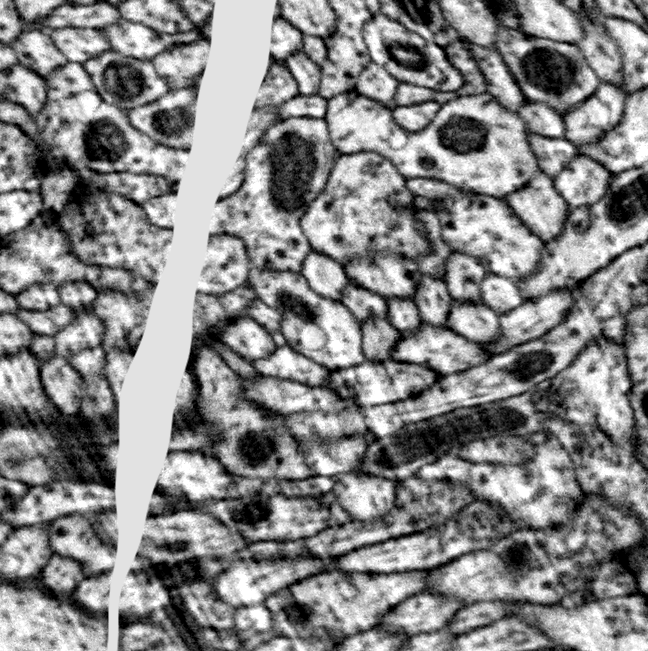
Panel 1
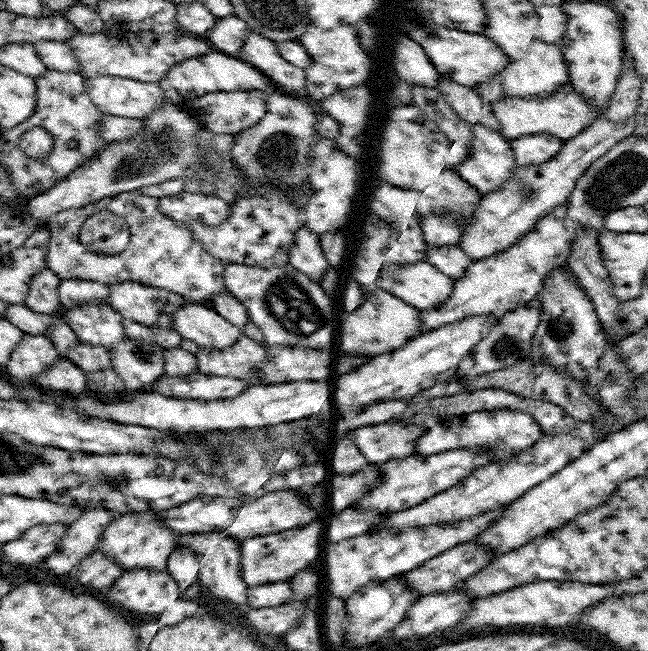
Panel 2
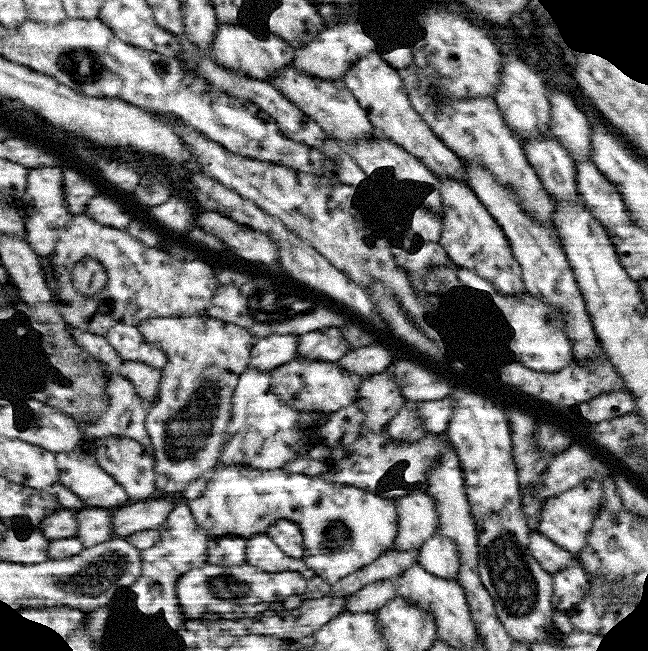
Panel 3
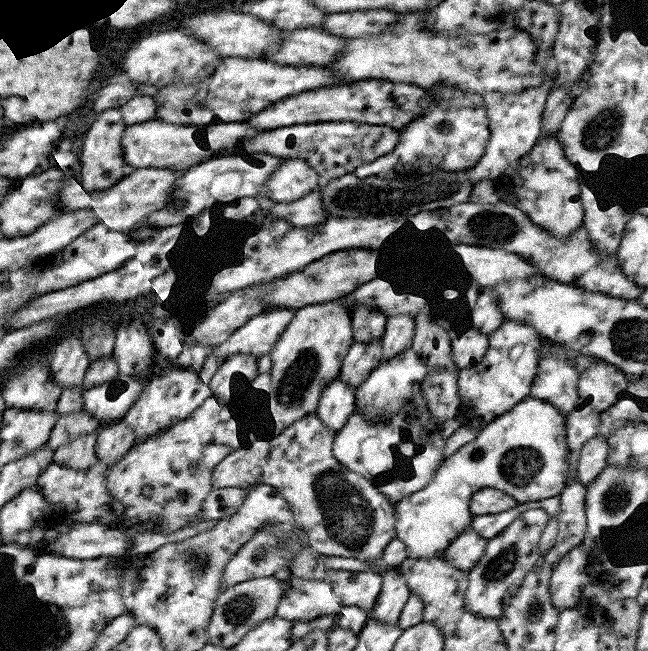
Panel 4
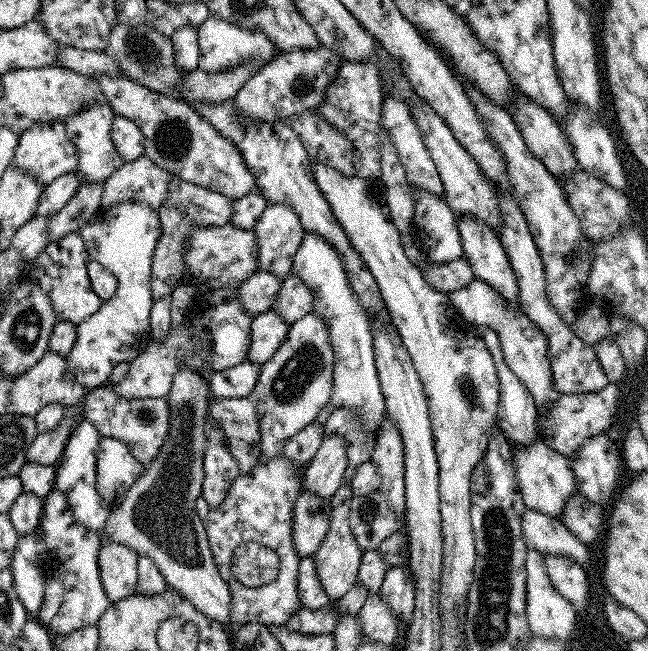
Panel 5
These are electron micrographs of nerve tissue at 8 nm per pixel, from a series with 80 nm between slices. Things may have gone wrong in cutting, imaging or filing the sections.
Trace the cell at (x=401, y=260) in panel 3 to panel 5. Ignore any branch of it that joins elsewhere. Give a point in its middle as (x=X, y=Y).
(x=432, y=213)

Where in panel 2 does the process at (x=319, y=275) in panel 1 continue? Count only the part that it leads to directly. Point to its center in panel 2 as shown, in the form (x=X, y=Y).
(x=305, y=255)

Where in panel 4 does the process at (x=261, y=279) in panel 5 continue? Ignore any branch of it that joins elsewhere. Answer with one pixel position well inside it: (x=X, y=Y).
(x=399, y=335)

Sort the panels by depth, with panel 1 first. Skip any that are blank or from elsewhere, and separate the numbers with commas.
1, 4, 3, 2, 5

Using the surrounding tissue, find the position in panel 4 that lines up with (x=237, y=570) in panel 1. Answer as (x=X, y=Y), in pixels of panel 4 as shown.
(x=141, y=157)

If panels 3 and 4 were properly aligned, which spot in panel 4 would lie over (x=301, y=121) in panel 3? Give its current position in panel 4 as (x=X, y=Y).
(x=143, y=225)

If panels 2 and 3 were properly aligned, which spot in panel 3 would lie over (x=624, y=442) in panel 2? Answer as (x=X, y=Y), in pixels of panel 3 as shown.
(x=640, y=398)

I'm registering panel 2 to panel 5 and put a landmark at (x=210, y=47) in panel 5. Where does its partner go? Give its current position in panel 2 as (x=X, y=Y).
(x=617, y=243)

